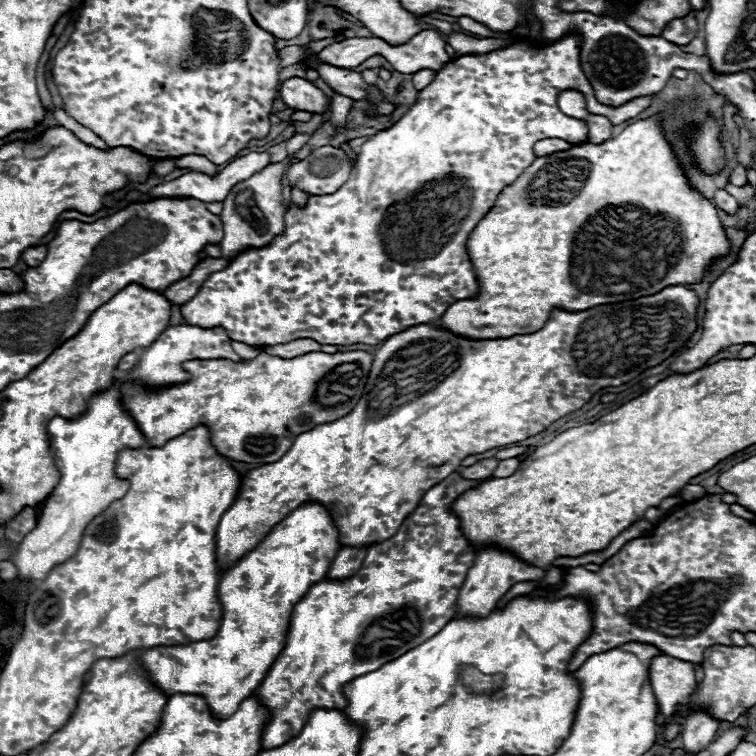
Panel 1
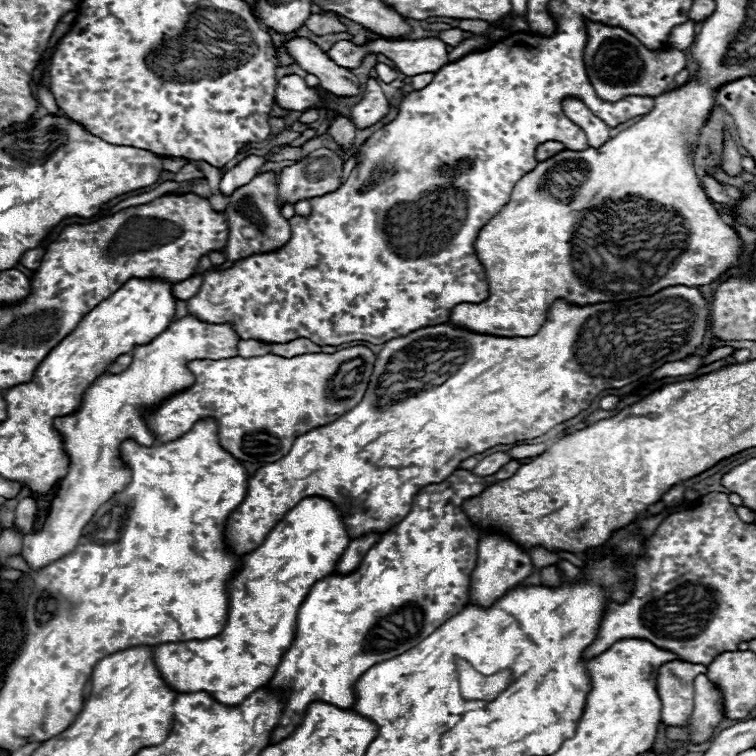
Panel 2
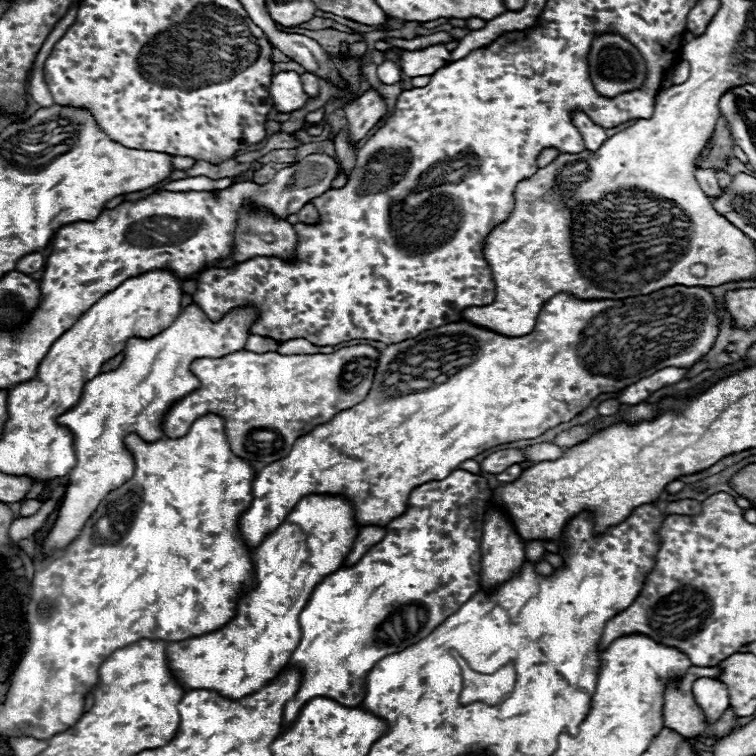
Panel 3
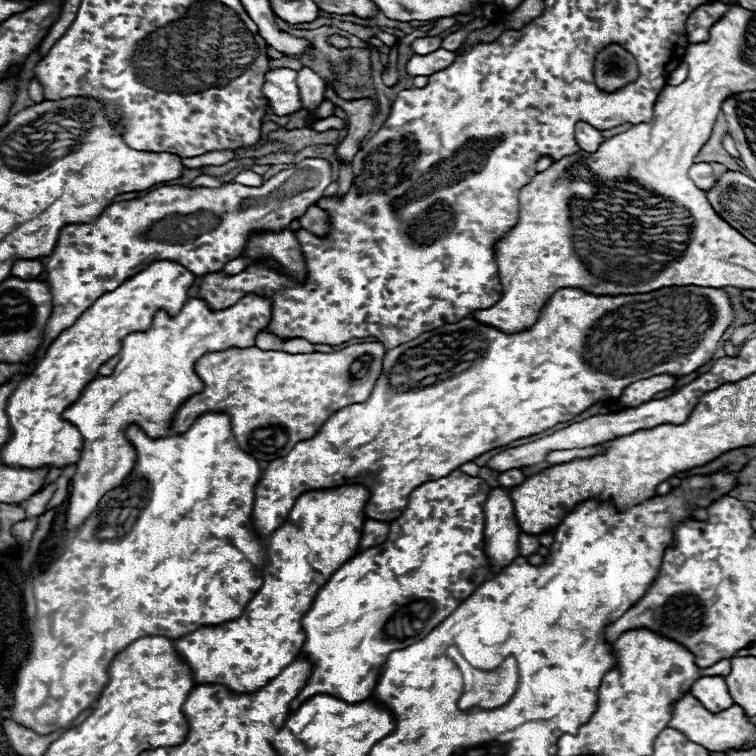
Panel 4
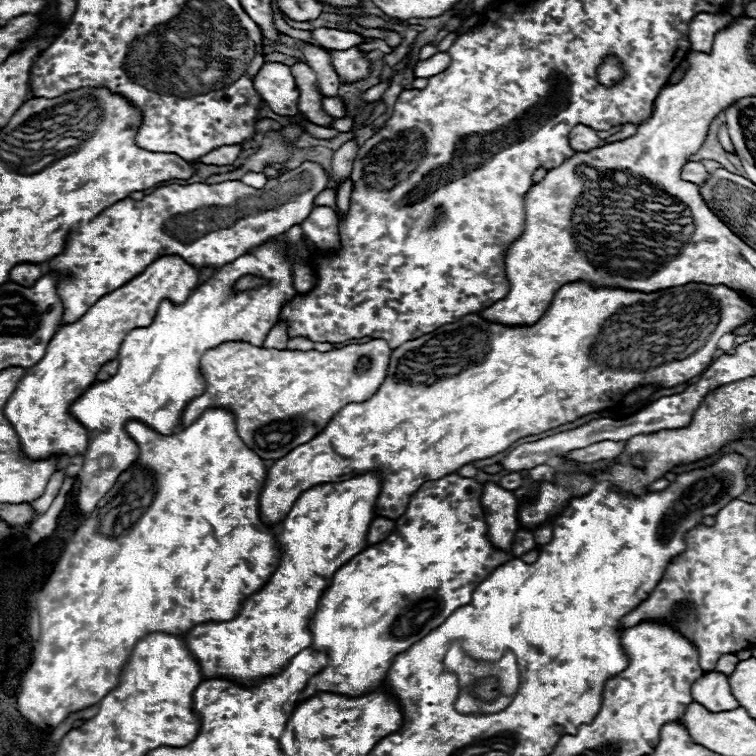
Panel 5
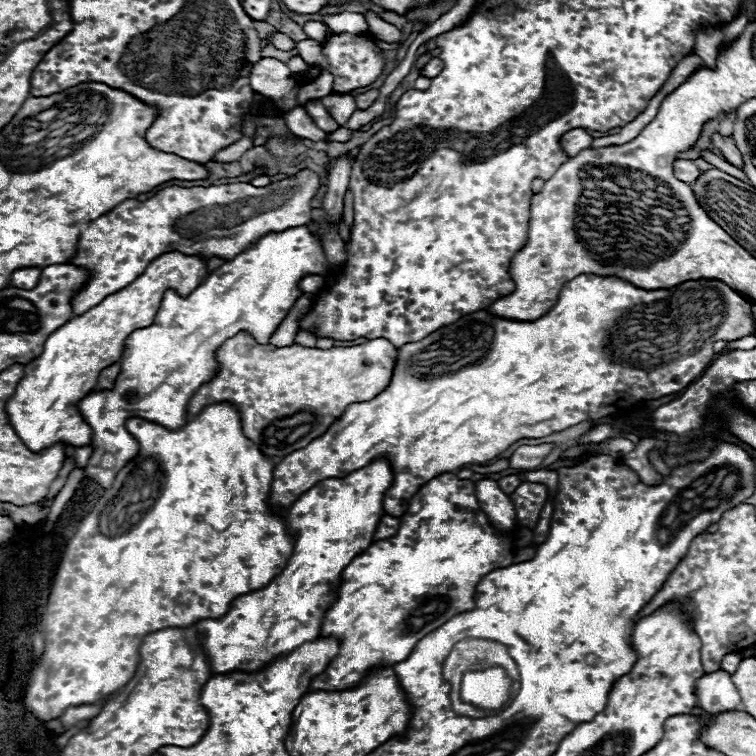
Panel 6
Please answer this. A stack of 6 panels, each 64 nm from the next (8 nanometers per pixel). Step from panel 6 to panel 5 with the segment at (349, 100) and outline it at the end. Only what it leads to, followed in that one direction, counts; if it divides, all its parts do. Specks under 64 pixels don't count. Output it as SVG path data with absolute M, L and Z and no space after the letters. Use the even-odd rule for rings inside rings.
M324 98L322 108L332 118L342 118L344 116L344 102L340 98Z

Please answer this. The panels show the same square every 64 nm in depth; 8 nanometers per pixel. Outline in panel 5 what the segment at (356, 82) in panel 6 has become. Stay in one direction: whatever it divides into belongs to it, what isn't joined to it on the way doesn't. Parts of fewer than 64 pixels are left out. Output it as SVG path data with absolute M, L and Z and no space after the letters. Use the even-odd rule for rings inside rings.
M356 46L348 50L334 50L332 66L344 80L350 80L350 82L364 78L370 72L370 62L362 56L362 52Z

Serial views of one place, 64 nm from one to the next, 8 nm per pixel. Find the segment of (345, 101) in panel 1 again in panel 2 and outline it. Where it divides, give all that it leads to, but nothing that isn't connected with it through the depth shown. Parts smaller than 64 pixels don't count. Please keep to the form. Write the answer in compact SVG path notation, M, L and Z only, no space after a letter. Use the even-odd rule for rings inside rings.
M336 116L332 120L328 132L332 134L332 138L338 144L342 144L346 148L352 148L352 152L354 152L354 126L352 126L352 122L346 116Z

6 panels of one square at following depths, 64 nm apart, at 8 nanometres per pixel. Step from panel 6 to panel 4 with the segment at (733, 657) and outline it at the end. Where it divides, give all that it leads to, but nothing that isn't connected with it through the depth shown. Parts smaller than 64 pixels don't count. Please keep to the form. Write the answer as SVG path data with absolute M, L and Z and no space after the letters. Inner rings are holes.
M720 660L710 668L702 668L700 676L726 676L730 672L730 660Z

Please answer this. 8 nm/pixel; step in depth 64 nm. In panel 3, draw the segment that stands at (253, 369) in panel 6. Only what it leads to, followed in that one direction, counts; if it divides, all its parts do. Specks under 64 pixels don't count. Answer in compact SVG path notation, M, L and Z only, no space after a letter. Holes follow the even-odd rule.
M368 344L348 346L332 354L294 354L294 356L282 356L278 352L266 352L266 354L254 354L238 350L234 354L228 354L224 358L198 358L192 362L190 370L200 380L200 388L184 396L182 400L174 402L170 410L162 418L162 432L164 438L180 438L184 436L192 422L206 414L216 414L224 418L224 434L230 444L230 450L250 462L276 462L292 450L292 444L298 436L310 432L314 426L320 426L328 420L332 420L338 412L348 410L362 402L372 386L374 370L378 364L380 352ZM350 362L350 382L348 388L342 388L342 374L346 364Z

